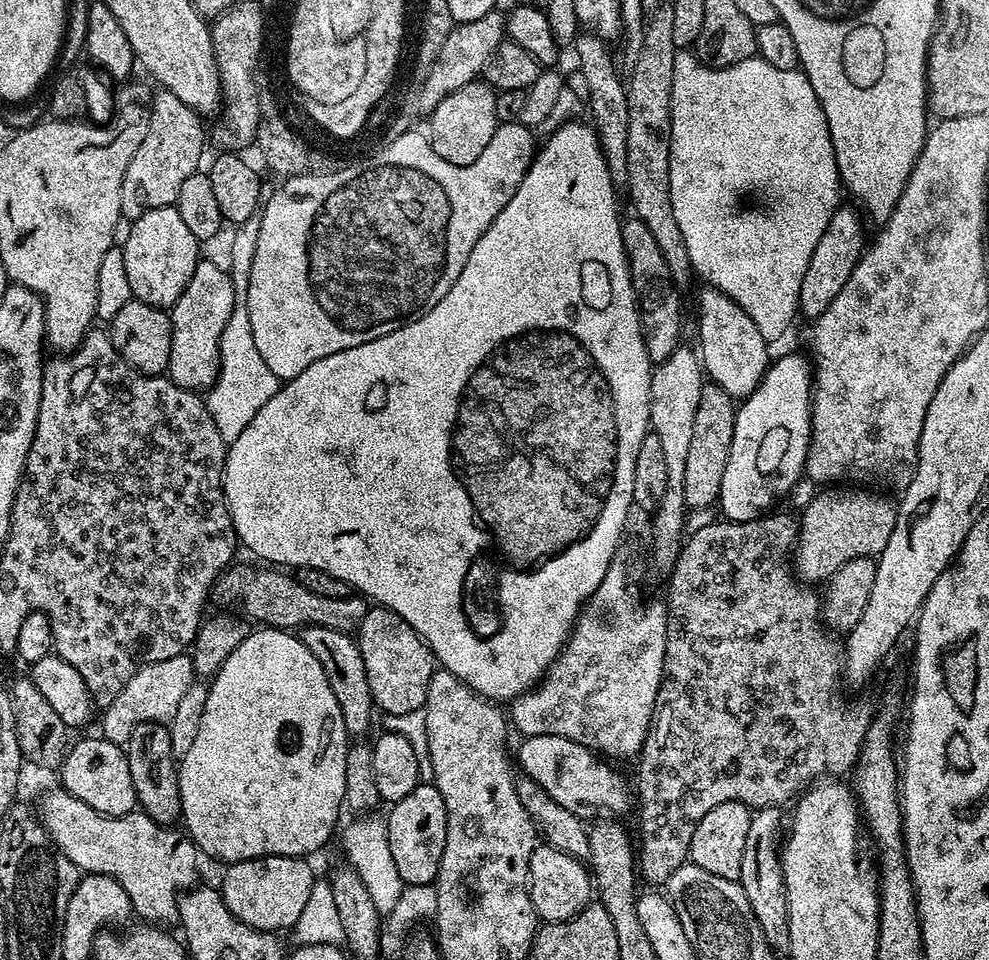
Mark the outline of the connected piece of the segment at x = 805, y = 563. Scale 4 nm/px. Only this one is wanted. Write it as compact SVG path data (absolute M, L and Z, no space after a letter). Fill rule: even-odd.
M828 486L817 491L798 516L794 571L801 581L826 582L838 566L859 556L879 557L894 531L897 505L864 486ZM796 556L796 560L795 560Z

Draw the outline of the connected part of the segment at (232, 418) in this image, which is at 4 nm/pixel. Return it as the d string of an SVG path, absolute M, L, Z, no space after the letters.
M259 215L246 218L246 222L235 225L232 236L232 249L229 250L228 256L232 259L230 263L230 275L232 281L236 284L236 305L230 314L230 322L226 322L226 330L222 330L222 338L220 339L220 373L218 378L213 382L212 387L207 389L206 403L208 405L208 413L210 418L214 418L214 426L218 426L218 434L222 434L222 438L226 442L238 438L238 434L242 434L242 430L246 430L246 426L250 426L250 422L254 419L254 414L258 414L258 410L262 410L262 406L266 406L266 402L270 402L270 398L274 398L274 394L280 388L282 381L274 374L274 370L270 370L270 366L266 366L266 361L262 359L262 354L258 354L258 346L254 346L254 330L250 330L250 314L248 313L248 271L254 262L254 250L258 246L258 230L260 229Z

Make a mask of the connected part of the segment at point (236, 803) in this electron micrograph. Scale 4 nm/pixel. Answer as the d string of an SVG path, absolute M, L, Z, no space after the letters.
M261 627L259 630L249 631L248 637L226 658L219 672L211 677L209 697L202 715L198 734L191 743L183 759L179 761L180 770L180 815L185 824L187 835L201 853L213 856L223 862L237 860L257 860L259 856L299 856L307 857L307 852L316 852L332 836L332 831L341 823L340 808L345 807L346 794L346 754L350 747L350 737L342 710L338 710L338 698L334 698L334 690L330 690L330 682L314 654L306 650L306 646L299 638L288 630Z

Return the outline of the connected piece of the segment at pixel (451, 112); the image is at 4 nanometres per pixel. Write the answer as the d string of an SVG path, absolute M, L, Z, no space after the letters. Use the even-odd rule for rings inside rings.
M483 79L471 80L462 90L454 90L454 94L446 94L442 102L430 114L432 120L426 127L427 135L432 141L434 154L438 158L446 158L454 166L470 166L470 162L478 162L482 150L494 138L496 119L497 89Z

